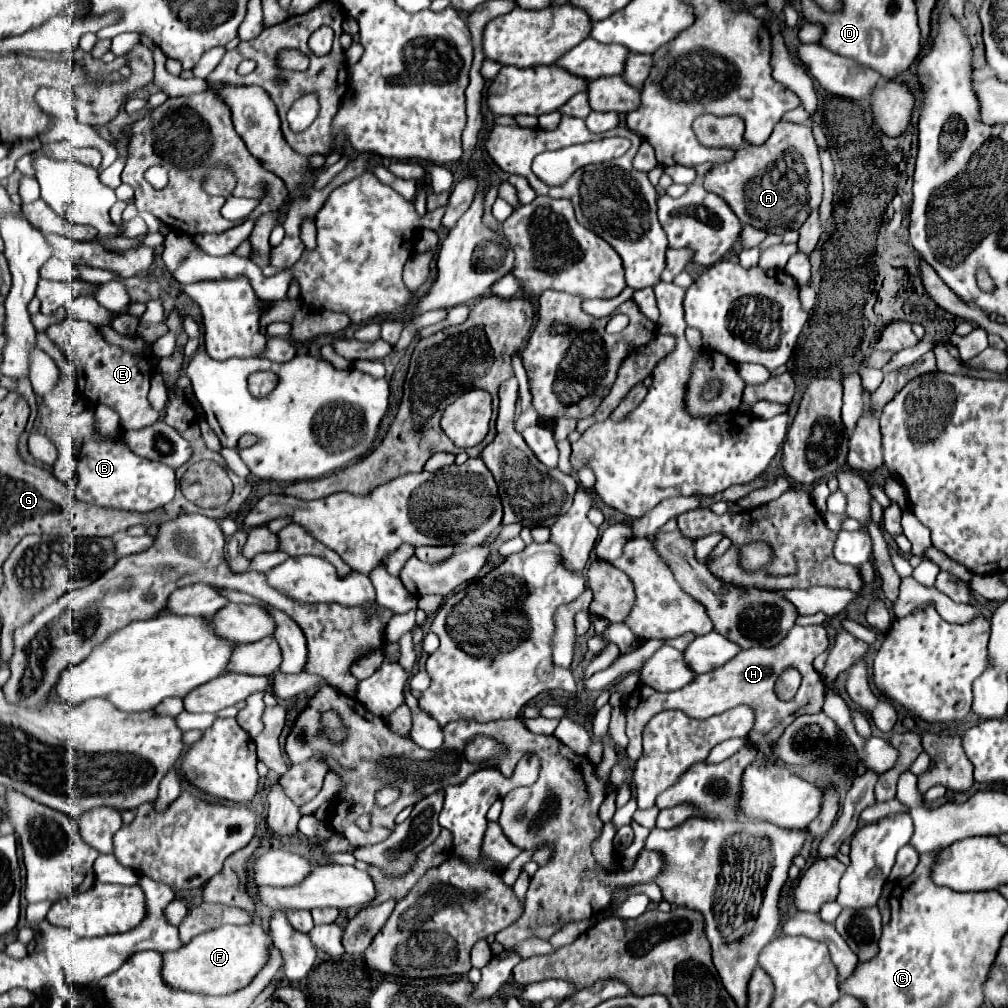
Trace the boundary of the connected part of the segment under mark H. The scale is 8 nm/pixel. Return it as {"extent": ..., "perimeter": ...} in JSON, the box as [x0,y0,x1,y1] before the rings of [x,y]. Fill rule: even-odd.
{"extent":[625,624,829,762],"perimeter":[[[811,624],[811,626],[793,626],[789,634],[775,646],[775,648],[751,648],[743,650],[735,656],[735,660],[729,660],[723,668],[717,668],[707,674],[699,674],[691,686],[659,694],[655,690],[641,688],[637,692],[637,706],[631,708],[631,698],[625,704],[625,716],[627,716],[627,736],[629,746],[627,754],[633,762],[641,758],[641,740],[643,740],[643,728],[647,726],[649,718],[663,712],[663,708],[675,708],[683,710],[691,718],[711,718],[715,714],[721,714],[733,706],[739,706],[741,702],[749,702],[757,710],[757,724],[761,724],[761,752],[767,752],[769,760],[779,760],[777,756],[777,742],[783,736],[783,730],[807,708],[811,702],[819,702],[819,710],[825,700],[825,684],[821,674],[813,668],[813,660],[829,646],[827,632],[823,626]],[[797,668],[801,672],[801,686],[797,696],[791,702],[781,702],[775,696],[775,682],[781,676],[783,670]],[[735,690],[735,700],[733,700]]]}

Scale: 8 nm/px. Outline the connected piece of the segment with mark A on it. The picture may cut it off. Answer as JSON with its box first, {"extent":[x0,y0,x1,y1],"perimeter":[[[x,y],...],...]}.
{"extent":[693,114,823,234],"perimeter":[[[701,114],[699,120],[693,122],[693,132],[703,146],[730,148],[735,152],[731,162],[715,164],[705,174],[703,186],[721,196],[743,224],[761,228],[769,234],[785,234],[787,230],[801,228],[809,212],[819,206],[823,194],[821,160],[811,128],[805,124],[779,122],[769,140],[761,146],[747,144],[743,140],[744,129],[743,120],[735,115],[719,117]]]}

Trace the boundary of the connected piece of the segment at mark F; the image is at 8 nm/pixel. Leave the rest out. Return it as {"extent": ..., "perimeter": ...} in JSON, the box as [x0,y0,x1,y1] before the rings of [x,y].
{"extent":[163,924,271,994],"perimeter":[[[259,924],[221,926],[217,930],[195,936],[177,952],[165,952],[163,980],[173,988],[193,994],[231,994],[237,988],[245,988],[263,970],[263,964],[267,964],[267,956],[271,956],[271,948],[271,932]]]}

